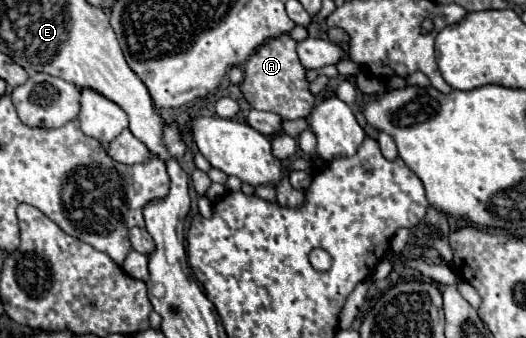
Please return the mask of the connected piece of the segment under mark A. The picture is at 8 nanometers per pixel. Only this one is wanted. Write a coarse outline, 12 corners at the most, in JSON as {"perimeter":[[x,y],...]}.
{"perimeter":[[289,35],[247,59],[253,109],[309,117],[315,97]]}

